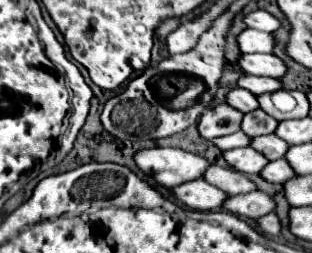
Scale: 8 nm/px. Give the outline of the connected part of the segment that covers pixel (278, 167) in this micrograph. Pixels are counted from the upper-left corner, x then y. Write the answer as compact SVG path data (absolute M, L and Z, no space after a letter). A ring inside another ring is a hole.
M284 159L268 161L266 167L260 171L260 177L266 179L268 183L284 183L284 179L288 179L288 175L296 175L296 173L292 171L292 167L288 167L288 161L284 161Z

